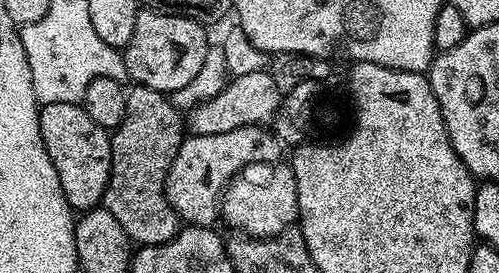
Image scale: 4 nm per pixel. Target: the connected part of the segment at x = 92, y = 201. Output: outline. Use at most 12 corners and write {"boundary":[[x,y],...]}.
{"boundary":[[80,103],[40,105],[42,143],[73,211],[95,209],[112,138]]}

